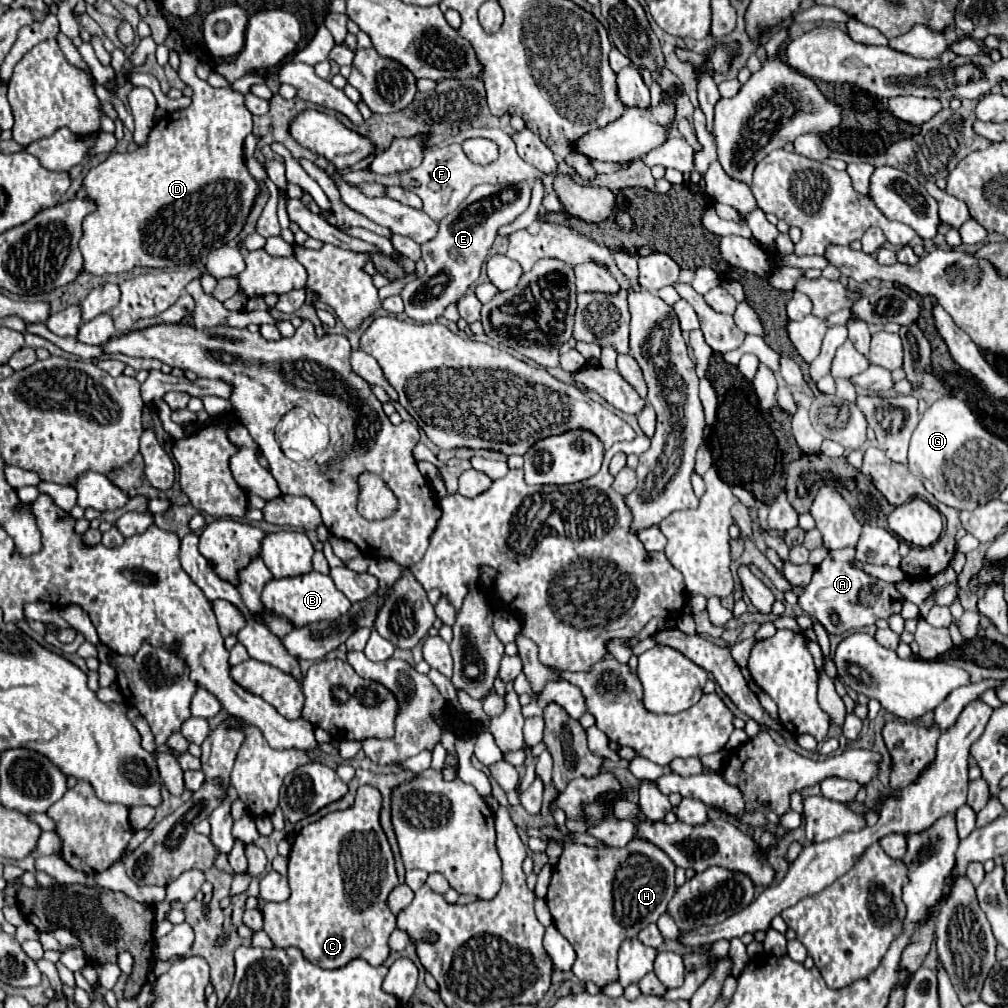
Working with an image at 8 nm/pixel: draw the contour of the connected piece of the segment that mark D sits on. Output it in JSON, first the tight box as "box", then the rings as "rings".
{"box":[79,52,259,276],"rings":[[[183,52],[179,58],[179,76],[193,88],[191,106],[165,114],[151,128],[143,146],[125,154],[111,152],[107,160],[91,168],[85,176],[83,186],[87,196],[97,202],[97,210],[83,220],[83,238],[79,242],[85,272],[103,276],[129,272],[135,266],[177,268],[189,264],[189,260],[203,260],[209,250],[221,248],[241,234],[253,202],[259,196],[259,184],[249,174],[243,156],[243,140],[253,126],[243,96],[231,88],[213,88],[205,80],[199,80],[195,74],[195,66],[199,64],[195,54]]]}

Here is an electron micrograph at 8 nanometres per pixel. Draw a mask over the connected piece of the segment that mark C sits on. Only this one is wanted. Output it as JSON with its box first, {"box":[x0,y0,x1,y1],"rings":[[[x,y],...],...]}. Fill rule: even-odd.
{"box":[263,786,399,970],"rings":[[[359,786],[353,806],[347,810],[329,812],[327,816],[303,826],[293,840],[289,852],[289,886],[291,896],[285,902],[267,902],[263,906],[265,926],[263,930],[269,934],[275,946],[287,948],[295,946],[303,952],[305,960],[317,964],[327,970],[337,970],[349,964],[355,958],[367,960],[371,966],[381,966],[389,956],[389,934],[395,930],[395,914],[387,908],[389,892],[399,884],[395,872],[395,858],[387,836],[379,824],[383,796],[373,786]],[[351,862],[351,900],[345,884],[345,870]]]}

